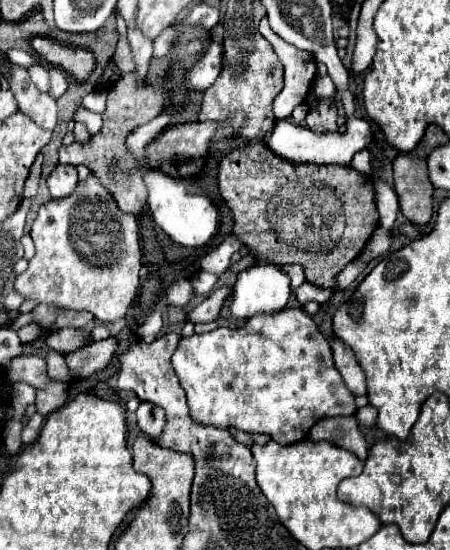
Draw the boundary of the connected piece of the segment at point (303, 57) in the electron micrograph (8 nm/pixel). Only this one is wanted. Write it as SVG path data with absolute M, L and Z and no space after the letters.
M268 18L260 20L258 32L274 46L274 52L284 66L284 90L274 100L274 114L278 120L290 118L292 110L298 104L304 104L304 98L312 90L312 82L316 78L316 60L312 54L290 46L278 34L274 34L268 24Z

